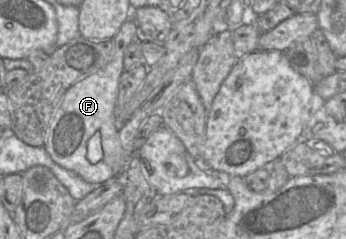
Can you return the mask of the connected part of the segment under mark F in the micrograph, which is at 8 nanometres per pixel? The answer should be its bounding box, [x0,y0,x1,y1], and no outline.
[43,18,138,184]

